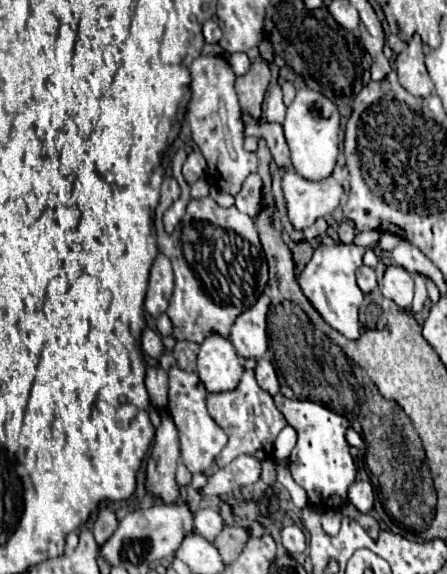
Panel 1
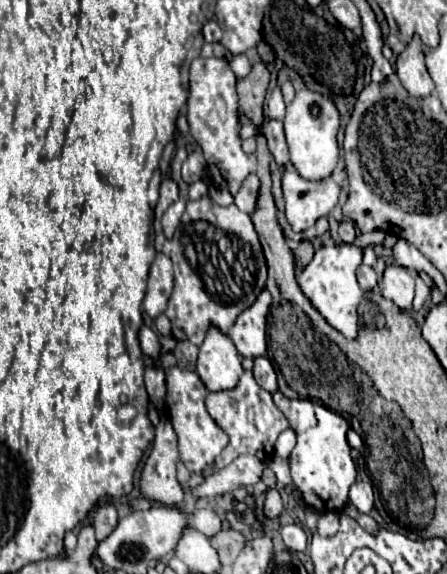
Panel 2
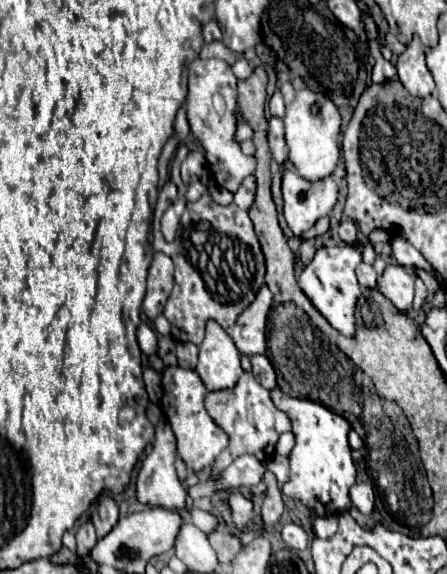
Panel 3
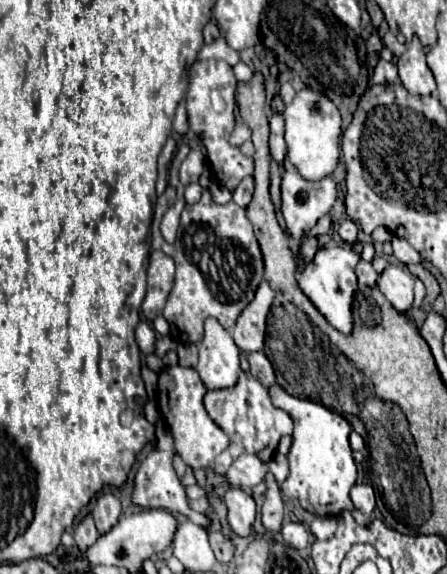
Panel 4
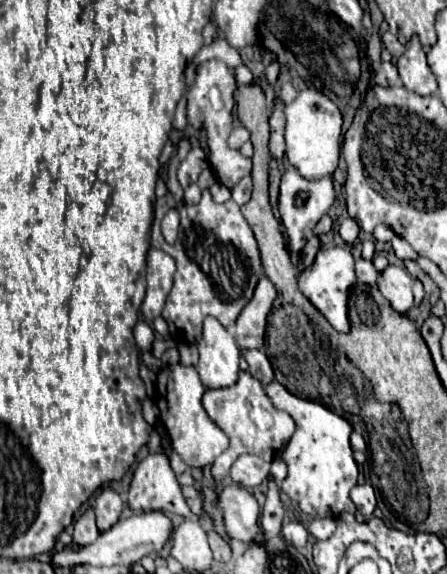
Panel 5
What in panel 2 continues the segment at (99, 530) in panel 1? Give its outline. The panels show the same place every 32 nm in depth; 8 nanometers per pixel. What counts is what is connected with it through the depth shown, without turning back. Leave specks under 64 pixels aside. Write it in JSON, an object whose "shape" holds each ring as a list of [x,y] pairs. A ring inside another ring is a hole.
{"shape":[[[102,504],[94,510],[94,518],[92,518],[92,526],[96,532],[96,540],[104,540],[118,524],[118,514],[116,508],[110,504]]]}

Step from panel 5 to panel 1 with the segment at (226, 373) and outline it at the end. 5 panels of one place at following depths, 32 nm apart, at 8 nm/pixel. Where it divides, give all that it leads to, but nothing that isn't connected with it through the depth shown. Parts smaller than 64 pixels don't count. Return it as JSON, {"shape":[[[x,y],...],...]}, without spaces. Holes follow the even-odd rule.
{"shape":[[[214,334],[200,346],[196,372],[208,392],[228,392],[240,382],[244,368],[232,342]]]}

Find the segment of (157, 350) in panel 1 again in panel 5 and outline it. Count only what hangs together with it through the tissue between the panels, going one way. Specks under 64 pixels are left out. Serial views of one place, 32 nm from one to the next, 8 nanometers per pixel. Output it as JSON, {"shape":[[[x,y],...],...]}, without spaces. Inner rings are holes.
{"shape":[[[140,320],[134,328],[134,338],[136,338],[136,344],[140,350],[152,350],[152,342],[154,342],[154,330],[148,326],[148,322]]]}

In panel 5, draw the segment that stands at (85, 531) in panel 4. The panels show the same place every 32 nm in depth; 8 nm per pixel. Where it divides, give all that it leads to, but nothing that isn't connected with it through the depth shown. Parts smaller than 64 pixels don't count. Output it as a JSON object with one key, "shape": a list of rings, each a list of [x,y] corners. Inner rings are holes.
{"shape":[[[90,508],[90,510],[86,510],[86,514],[82,514],[80,520],[74,524],[74,534],[72,534],[72,538],[76,540],[78,546],[88,546],[88,544],[92,544],[98,536],[100,536],[100,532],[98,532],[98,528],[96,528],[94,512],[92,512],[92,508]]]}

